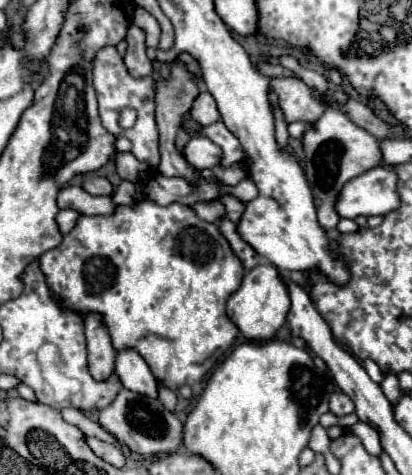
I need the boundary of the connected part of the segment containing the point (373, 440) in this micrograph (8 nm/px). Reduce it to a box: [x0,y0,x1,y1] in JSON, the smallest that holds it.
[349,422,383,456]

